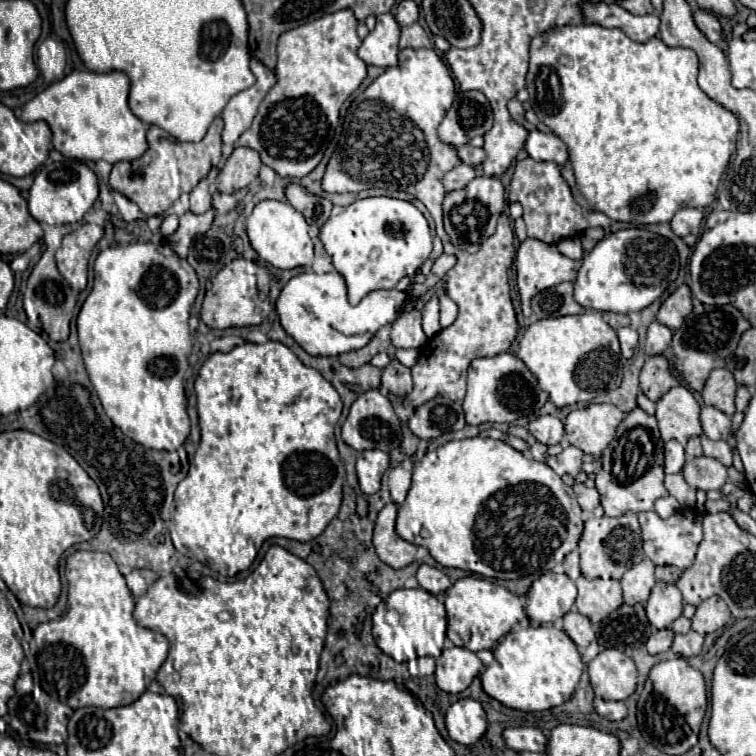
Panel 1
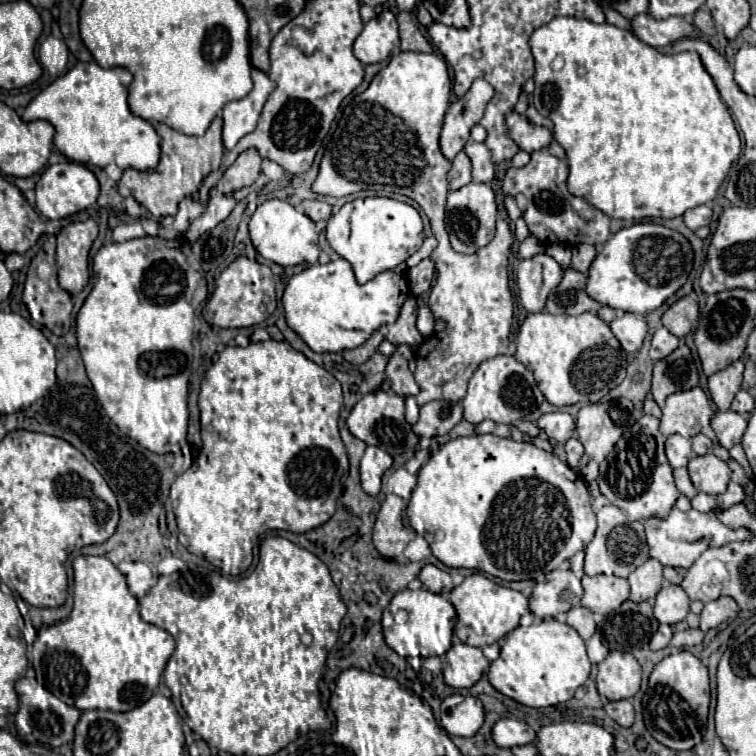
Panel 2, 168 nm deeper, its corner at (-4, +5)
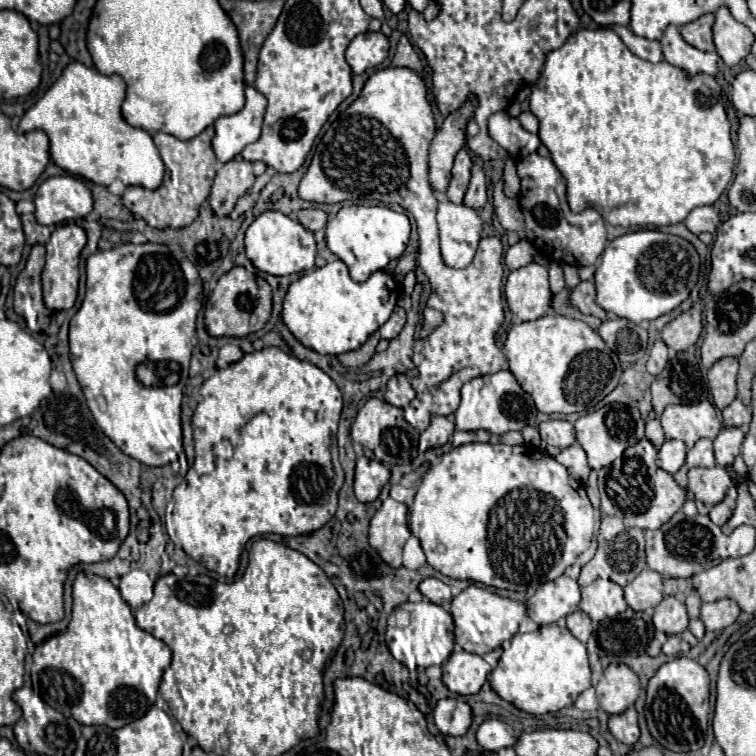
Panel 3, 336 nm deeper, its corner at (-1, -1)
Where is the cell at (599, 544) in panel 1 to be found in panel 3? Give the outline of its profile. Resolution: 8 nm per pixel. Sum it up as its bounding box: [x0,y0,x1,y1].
[578,516,646,586]

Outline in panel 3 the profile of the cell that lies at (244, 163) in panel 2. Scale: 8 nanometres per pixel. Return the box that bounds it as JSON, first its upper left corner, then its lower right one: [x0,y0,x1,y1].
[210,158,254,218]

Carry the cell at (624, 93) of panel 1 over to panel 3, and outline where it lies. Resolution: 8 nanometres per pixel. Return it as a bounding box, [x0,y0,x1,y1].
[530,28,734,226]

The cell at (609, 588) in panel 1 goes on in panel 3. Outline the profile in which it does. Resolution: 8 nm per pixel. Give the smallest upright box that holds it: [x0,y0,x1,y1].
[580,580,628,622]

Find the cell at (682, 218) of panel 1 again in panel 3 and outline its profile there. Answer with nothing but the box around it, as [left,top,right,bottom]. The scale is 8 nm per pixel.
[684,206,718,234]

